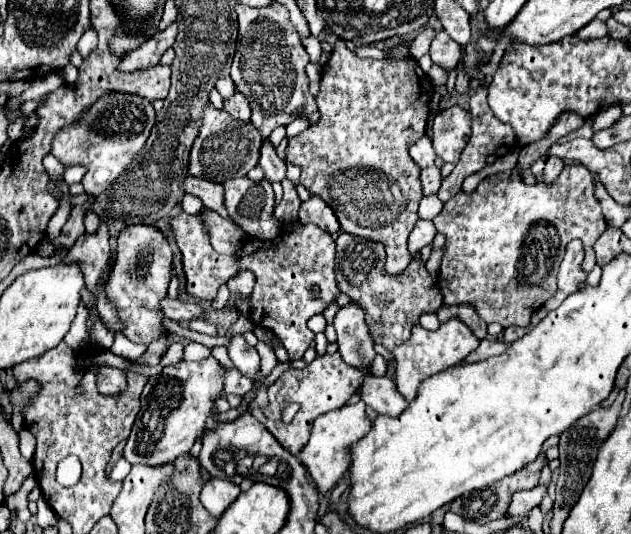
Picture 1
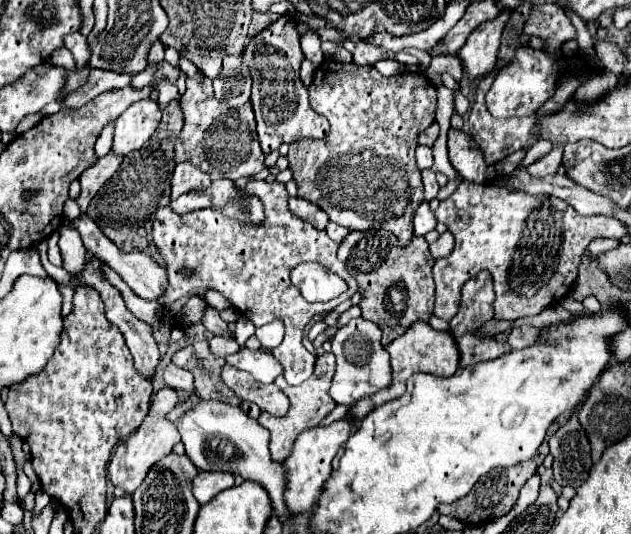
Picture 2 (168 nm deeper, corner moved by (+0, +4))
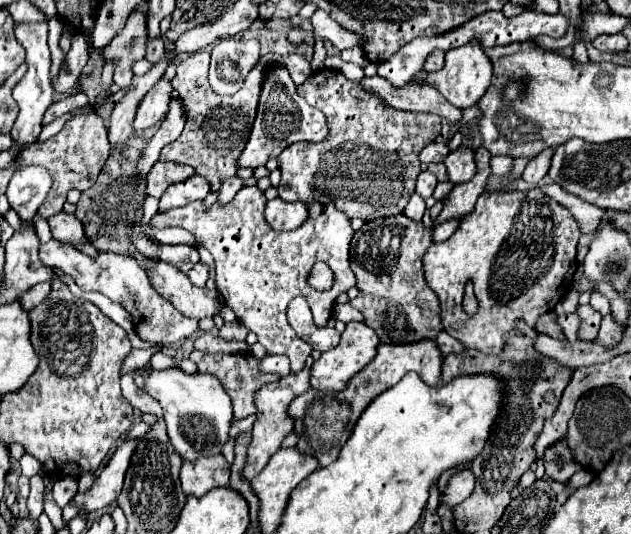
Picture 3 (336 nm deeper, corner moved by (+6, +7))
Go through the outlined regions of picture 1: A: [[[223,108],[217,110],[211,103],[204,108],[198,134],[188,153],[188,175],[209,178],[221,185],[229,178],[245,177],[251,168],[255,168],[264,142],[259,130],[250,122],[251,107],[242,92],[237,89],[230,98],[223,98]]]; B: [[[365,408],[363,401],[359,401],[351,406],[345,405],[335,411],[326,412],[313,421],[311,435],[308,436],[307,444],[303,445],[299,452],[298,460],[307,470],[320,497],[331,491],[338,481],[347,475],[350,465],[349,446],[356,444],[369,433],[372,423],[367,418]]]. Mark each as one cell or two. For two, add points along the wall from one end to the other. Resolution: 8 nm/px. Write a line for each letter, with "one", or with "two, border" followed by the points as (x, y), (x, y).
A: two, border (223, 110), (237, 119), (249, 121)
B: one

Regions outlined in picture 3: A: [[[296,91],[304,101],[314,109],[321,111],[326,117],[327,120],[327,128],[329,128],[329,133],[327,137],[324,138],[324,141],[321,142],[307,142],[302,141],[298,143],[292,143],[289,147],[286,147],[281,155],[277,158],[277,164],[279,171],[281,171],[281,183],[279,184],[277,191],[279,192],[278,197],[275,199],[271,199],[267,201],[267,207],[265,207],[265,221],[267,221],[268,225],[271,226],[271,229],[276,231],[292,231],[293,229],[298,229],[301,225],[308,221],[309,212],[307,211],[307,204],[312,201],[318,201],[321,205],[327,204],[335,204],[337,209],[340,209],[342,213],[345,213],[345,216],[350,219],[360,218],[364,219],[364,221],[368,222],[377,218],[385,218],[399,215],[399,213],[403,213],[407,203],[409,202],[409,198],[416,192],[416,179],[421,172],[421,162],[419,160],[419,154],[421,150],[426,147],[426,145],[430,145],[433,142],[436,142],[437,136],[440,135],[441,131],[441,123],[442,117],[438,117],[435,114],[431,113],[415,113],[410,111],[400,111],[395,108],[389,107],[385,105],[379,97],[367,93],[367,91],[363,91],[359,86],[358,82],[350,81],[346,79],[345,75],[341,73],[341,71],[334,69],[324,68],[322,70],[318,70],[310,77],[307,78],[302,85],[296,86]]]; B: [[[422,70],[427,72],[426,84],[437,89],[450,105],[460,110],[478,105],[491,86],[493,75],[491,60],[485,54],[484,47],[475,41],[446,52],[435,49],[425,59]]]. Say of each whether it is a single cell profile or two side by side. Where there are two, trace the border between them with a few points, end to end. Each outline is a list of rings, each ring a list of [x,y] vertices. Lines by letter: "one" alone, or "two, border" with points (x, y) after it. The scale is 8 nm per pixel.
A: two, border (278, 196), (287, 201), (299, 201), (306, 204)
B: two, border (446, 52), (443, 56), (441, 68), (427, 72)

